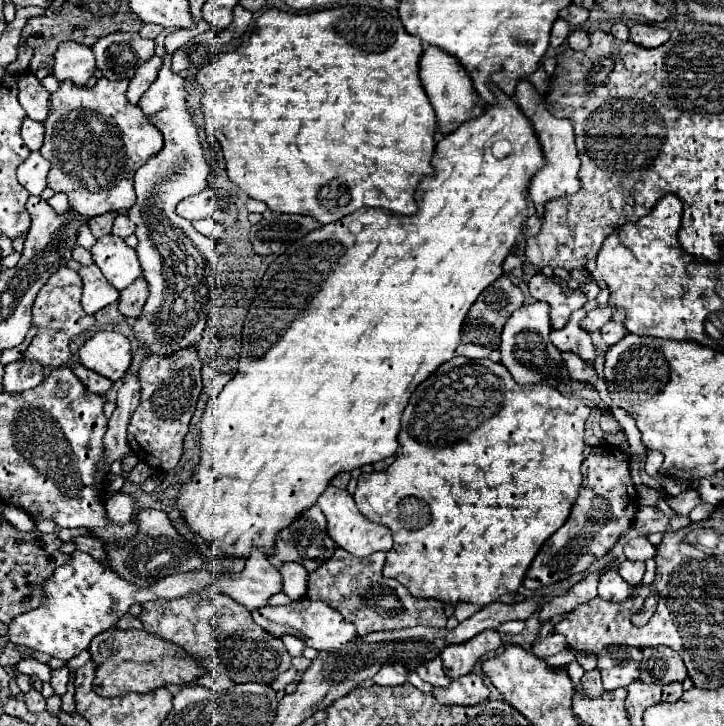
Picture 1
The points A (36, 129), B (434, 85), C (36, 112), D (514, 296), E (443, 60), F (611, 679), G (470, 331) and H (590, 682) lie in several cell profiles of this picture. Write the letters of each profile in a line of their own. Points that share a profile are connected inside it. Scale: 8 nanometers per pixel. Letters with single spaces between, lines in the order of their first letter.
A
B E
C
D G
F
H

